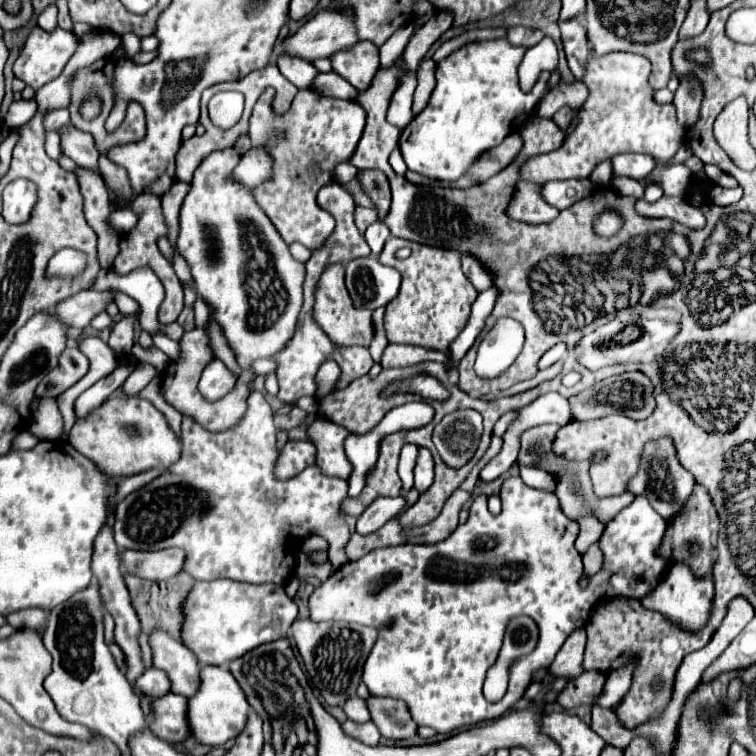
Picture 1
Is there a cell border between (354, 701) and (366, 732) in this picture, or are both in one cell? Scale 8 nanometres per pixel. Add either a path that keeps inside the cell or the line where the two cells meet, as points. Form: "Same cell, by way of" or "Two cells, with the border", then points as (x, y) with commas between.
Two cells, with the border (348, 720), (355, 721), (356, 723), (367, 723), (371, 720)

